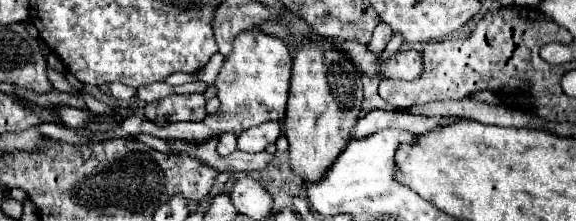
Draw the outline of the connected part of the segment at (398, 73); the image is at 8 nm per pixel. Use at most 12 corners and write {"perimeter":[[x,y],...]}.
{"perimeter":[[417,50],[397,52],[383,76],[417,80],[423,58]]}

